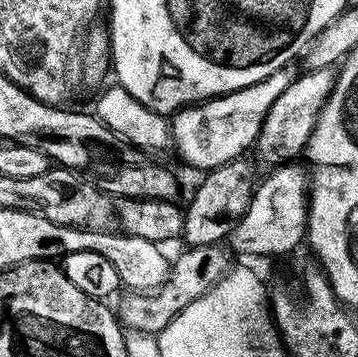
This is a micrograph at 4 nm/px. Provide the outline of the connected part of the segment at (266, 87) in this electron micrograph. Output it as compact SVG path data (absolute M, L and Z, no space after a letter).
M294 68L278 69L273 71L273 75L269 75L265 79L261 79L257 83L253 83L244 89L238 89L232 93L222 93L220 97L213 97L196 104L186 106L174 114L170 118L169 128L171 130L171 140L174 148L179 148L179 153L192 165L195 169L203 169L202 171L210 171L221 167L230 161L240 160L244 156L243 153L247 148L254 146L259 140L259 132L265 123L265 115L269 115L269 107L273 107L273 102L281 96L281 91L285 91L285 87L289 87L289 83L293 83L297 73Z

